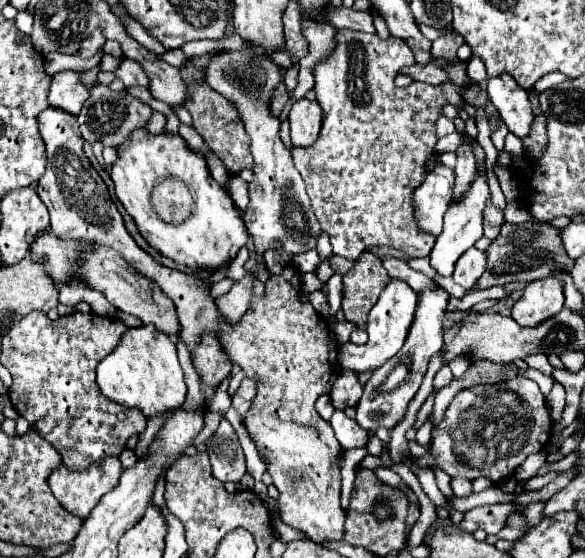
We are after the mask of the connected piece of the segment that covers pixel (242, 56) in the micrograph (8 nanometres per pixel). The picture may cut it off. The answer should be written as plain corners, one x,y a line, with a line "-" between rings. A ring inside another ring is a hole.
248,45
248,49
238,51
224,49
216,53
206,65
208,85
212,85
212,89
234,101
236,111
244,121
244,129
248,129
250,153
254,157
254,179
248,183
250,205
244,211
244,223
248,235
254,241
256,261
262,261
262,255
268,249
284,251
288,255
298,255
316,249
316,241
322,233
320,223
310,207
304,179
294,167
290,149
282,143
278,135
280,119
274,117
268,109
272,93
282,79
280,67
270,59
270,55
276,51
284,51
284,45
280,45
280,49
260,49
260,45

